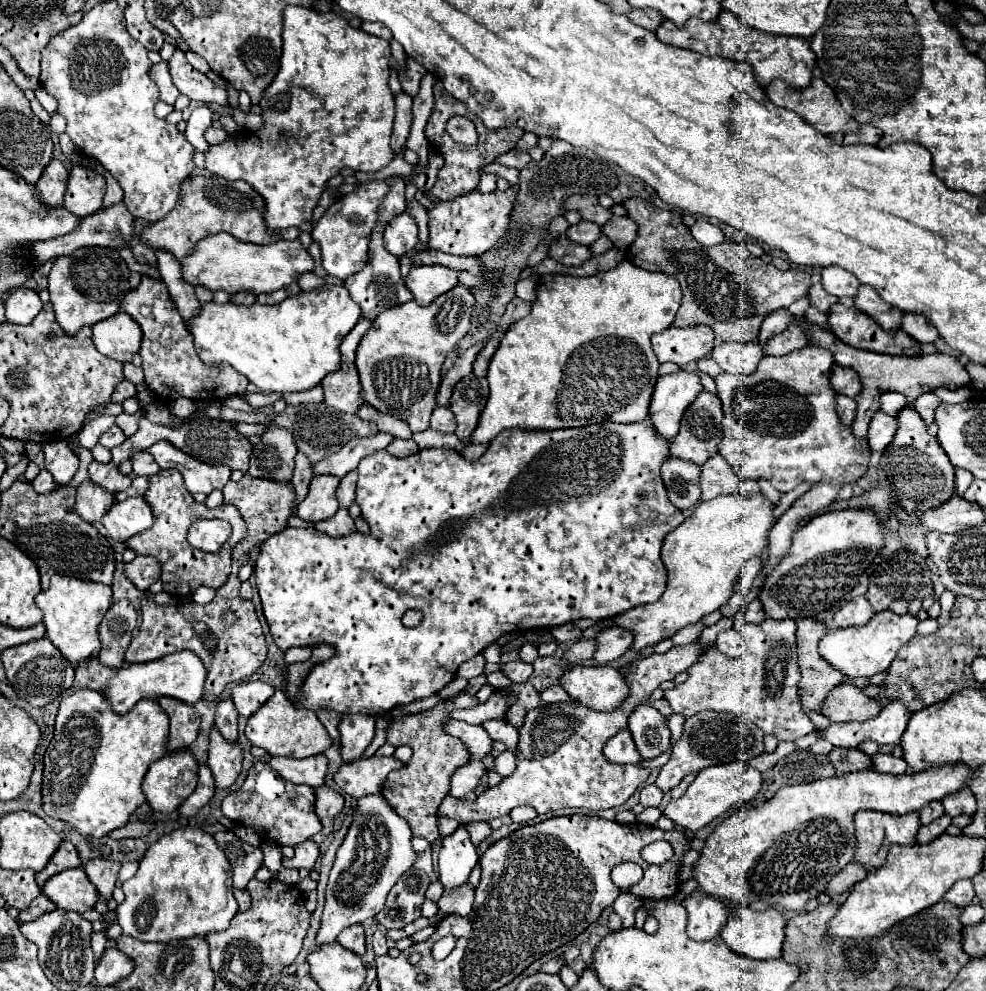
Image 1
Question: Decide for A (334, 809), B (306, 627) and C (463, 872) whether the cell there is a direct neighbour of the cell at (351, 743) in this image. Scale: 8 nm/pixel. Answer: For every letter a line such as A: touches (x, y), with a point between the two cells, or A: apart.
A: apart
B: touches (358, 713)
C: apart

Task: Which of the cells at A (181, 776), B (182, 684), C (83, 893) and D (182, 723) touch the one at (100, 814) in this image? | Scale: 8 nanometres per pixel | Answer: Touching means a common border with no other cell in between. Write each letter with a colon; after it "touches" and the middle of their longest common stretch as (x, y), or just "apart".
A: touches (147, 771)
B: touches (130, 709)
C: apart
D: touches (169, 724)

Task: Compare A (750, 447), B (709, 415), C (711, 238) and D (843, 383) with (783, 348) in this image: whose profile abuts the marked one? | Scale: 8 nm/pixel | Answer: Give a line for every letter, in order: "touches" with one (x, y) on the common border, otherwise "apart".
A: touches (787, 353)
B: apart
C: apart
D: apart

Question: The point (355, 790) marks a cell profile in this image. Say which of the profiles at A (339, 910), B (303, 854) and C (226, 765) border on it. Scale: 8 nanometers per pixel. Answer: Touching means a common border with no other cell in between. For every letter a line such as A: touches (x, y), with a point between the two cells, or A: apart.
A: touches (369, 794)
B: apart
C: apart

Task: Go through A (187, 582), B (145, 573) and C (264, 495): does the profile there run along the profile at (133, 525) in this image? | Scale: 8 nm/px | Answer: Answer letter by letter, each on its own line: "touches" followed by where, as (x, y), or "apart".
A: touches (153, 519)
B: apart
C: apart

